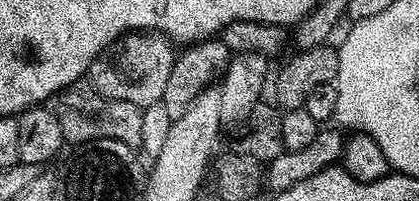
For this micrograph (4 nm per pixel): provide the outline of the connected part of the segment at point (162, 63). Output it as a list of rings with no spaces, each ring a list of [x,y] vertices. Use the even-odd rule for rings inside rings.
[[[128,32],[119,40],[111,42],[92,61],[88,79],[104,98],[132,102],[136,107],[146,109],[161,101],[168,74],[172,74],[175,55],[175,45],[160,32]]]

